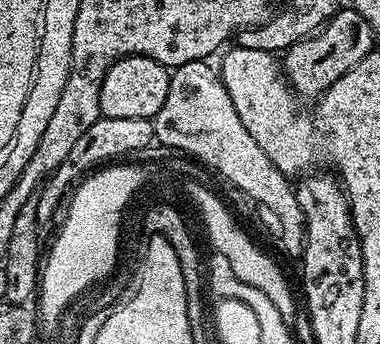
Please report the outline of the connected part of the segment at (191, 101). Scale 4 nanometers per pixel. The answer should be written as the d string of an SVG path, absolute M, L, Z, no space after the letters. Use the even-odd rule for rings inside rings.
M203 60L173 67L168 96L164 96L160 112L156 112L152 119L155 139L159 143L162 141L164 145L171 146L174 152L181 152L194 160L199 158L204 165L219 170L236 189L243 190L248 197L255 198L258 202L263 202L274 213L271 215L284 227L284 237L276 245L277 249L286 254L301 255L306 241L306 217L302 215L295 187L291 179L284 172L280 172L280 168L276 168L276 164L268 160L268 156L264 156L264 148L260 148L260 144L256 144L256 140L248 136L248 128L244 128L244 124L240 124L240 116L236 116L236 104L232 104L232 96L228 96L228 88L224 88L221 73L215 67L213 70L210 64L209 61Z

